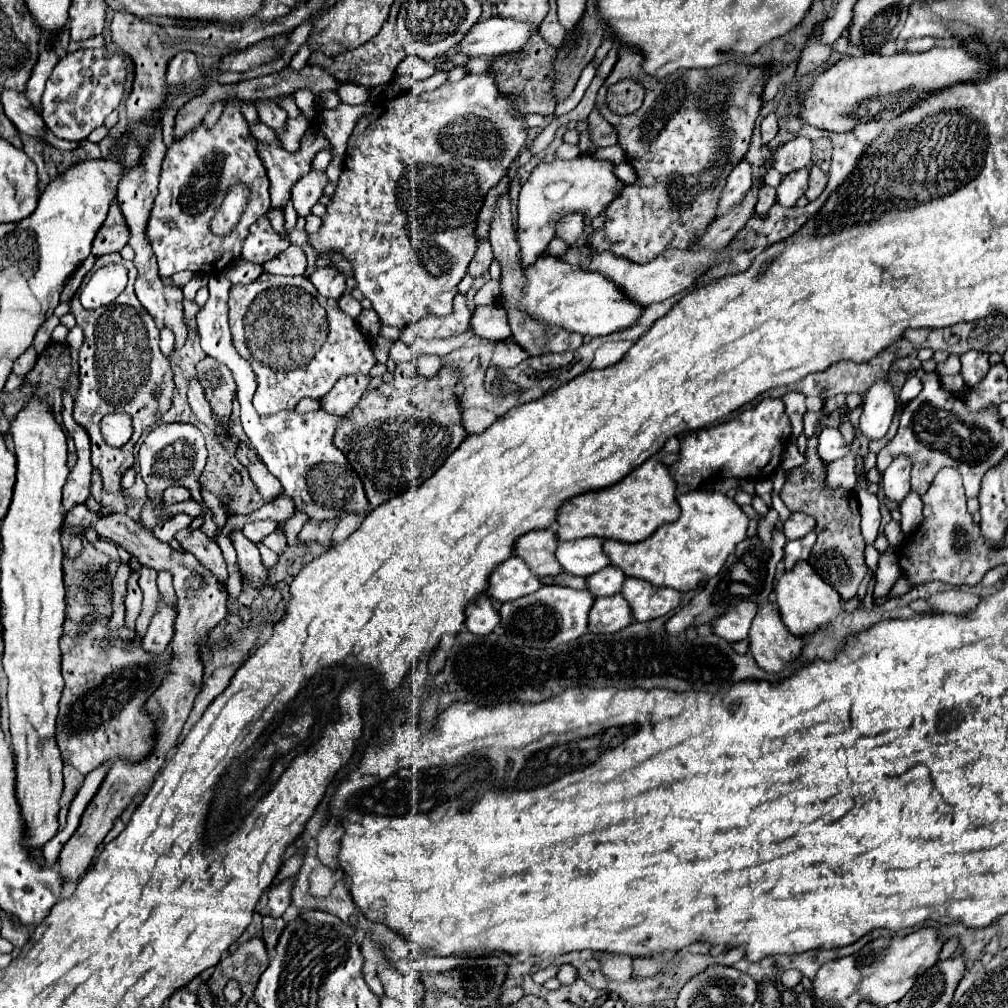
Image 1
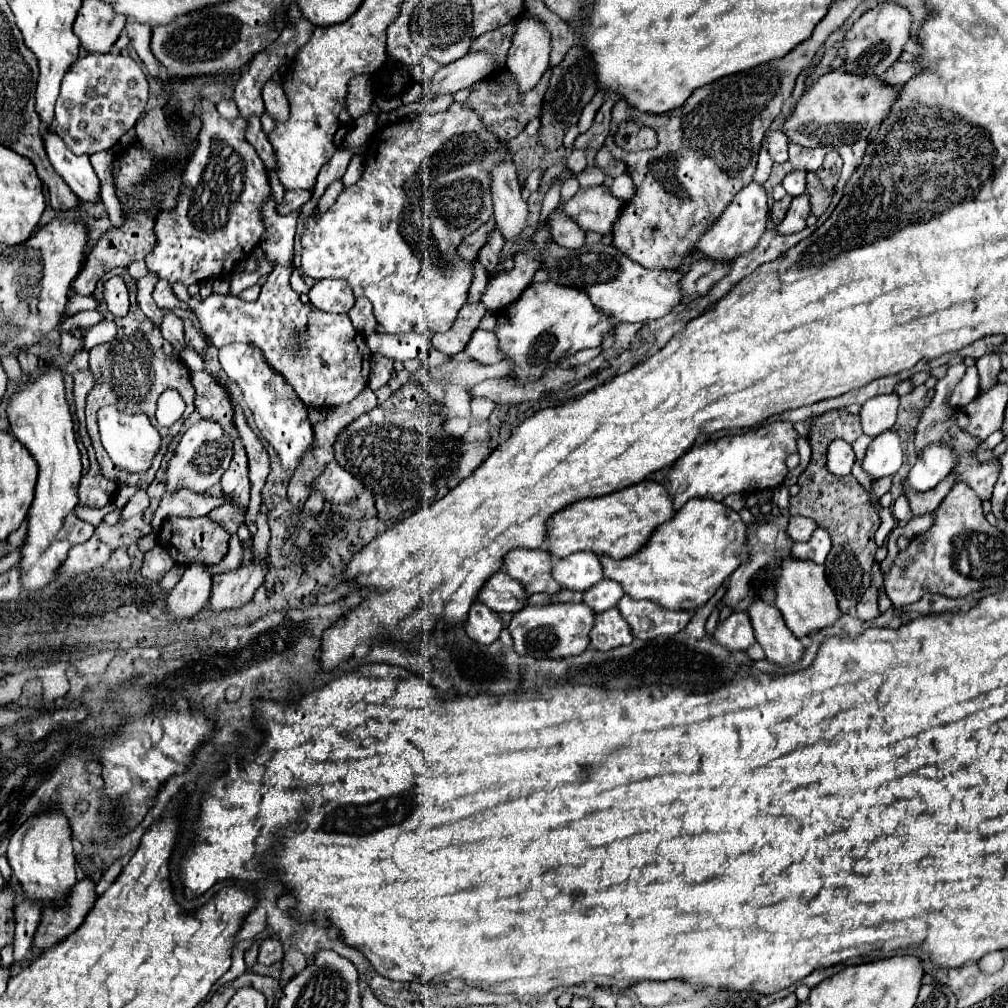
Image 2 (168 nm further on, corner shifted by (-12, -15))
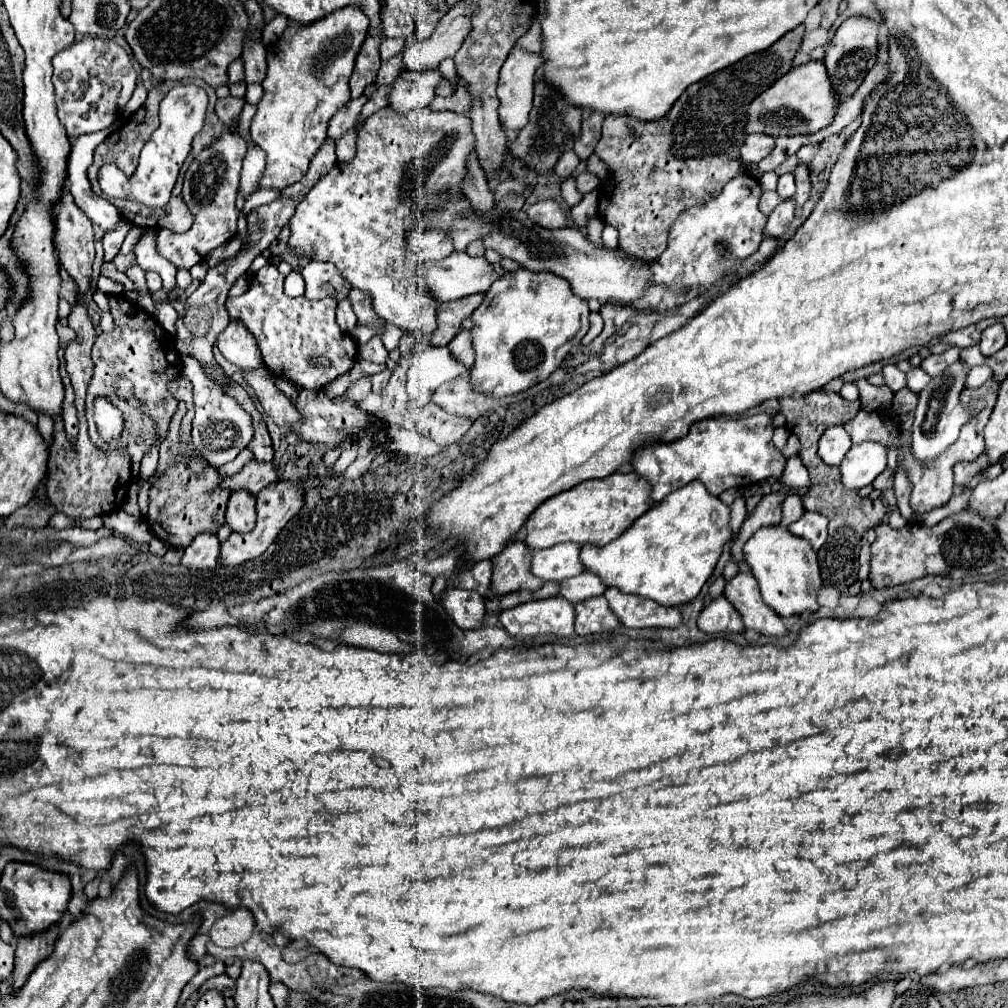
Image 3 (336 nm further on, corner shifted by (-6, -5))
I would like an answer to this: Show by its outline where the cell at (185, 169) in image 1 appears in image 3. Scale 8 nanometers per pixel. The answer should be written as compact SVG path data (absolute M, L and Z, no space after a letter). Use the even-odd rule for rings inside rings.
M223 133L223 137L215 141L209 149L203 149L187 169L183 183L183 199L191 209L195 223L191 231L181 235L173 231L157 233L157 251L177 269L191 269L195 263L203 261L209 251L235 237L239 219L239 211L235 209L235 193L239 189L241 161L245 157L245 149L245 141L239 133Z

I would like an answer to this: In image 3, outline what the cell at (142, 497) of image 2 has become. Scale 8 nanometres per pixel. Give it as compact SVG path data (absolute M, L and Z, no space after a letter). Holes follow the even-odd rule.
M151 445L151 449L145 453L145 457L143 457L143 461L141 461L141 473L143 473L143 475L141 475L139 485L147 483L149 477L155 475L155 471L157 471L157 459L159 459L159 447L157 447L157 445Z

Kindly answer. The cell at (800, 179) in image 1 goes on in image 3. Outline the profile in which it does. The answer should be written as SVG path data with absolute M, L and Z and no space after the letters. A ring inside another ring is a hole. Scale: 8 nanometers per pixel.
M787 199L777 205L777 209L767 217L765 225L765 235L769 237L781 237L787 229L787 225L793 221L793 211L795 211L795 201Z

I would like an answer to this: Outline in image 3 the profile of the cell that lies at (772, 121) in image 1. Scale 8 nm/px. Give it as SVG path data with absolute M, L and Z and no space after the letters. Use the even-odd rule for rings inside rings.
M753 133L745 137L745 143L739 149L741 161L743 163L759 163L761 159L765 159L775 147L775 139L769 135L761 135L761 133Z

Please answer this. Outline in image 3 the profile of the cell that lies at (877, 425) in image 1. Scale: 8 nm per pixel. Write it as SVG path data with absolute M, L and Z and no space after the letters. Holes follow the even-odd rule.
M865 441L853 445L841 463L841 483L845 489L859 491L873 483L873 479L887 467L887 449L879 443Z

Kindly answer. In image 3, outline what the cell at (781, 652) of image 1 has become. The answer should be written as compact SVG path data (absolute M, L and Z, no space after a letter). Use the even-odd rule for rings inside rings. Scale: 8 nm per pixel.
M739 571L729 579L723 595L739 611L747 629L769 637L783 637L787 633L781 617L763 603L757 579L749 571Z

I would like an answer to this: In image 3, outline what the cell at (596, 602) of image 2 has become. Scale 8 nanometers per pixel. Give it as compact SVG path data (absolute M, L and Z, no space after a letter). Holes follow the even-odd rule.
M587 571L559 583L559 595L571 603L579 603L591 597L603 595L603 591L605 591L605 585L601 585L601 579Z

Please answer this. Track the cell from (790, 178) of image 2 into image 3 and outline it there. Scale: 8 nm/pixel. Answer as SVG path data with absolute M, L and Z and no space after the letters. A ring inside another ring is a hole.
M791 173L779 177L777 193L779 193L781 199L793 199L793 193L795 193L795 181L793 181L793 175L791 175Z

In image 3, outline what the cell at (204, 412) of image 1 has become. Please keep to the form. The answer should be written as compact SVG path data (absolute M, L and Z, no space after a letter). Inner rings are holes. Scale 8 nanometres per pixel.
M131 265L125 269L125 275L141 289L141 291L147 291L147 283L145 283L145 271L139 267L139 265Z

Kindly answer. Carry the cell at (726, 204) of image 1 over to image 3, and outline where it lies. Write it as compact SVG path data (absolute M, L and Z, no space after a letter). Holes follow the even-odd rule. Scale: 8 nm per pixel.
M741 171L723 187L717 197L685 209L685 213L673 221L669 229L669 245L657 259L643 261L619 247L615 253L629 265L649 265L651 285L661 285L671 291L697 291L701 295L721 277L737 275L741 263L759 249L767 221L757 207L759 197L759 181L747 171Z

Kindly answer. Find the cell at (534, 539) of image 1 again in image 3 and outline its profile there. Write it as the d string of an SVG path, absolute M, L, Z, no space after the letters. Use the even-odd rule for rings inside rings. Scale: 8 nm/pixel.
M511 541L503 547L501 553L497 553L491 559L493 565L493 581L491 581L491 595L505 595L505 593L513 593L513 591L521 591L521 589L529 589L535 591L543 585L543 579L535 577L529 567L531 567L531 551L523 541Z

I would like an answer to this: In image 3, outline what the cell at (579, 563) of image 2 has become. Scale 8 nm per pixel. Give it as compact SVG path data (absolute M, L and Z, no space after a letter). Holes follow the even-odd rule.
M557 543L547 549L535 549L531 573L543 581L563 581L583 571L577 543Z

